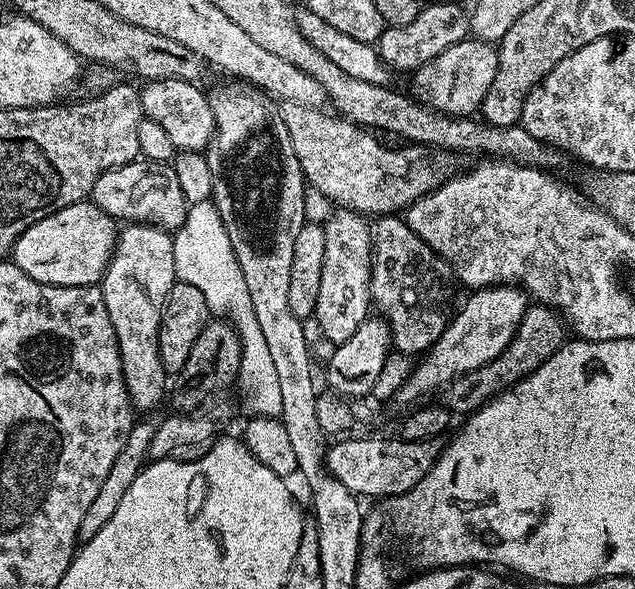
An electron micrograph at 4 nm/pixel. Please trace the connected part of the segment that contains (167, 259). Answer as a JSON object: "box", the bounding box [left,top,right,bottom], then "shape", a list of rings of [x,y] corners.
{"box":[101,223,177,414],"shape":[[[128,223],[127,228],[118,233],[115,251],[101,281],[105,310],[109,310],[109,322],[117,334],[117,346],[121,354],[121,370],[125,378],[125,390],[131,400],[131,407],[147,414],[163,400],[163,391],[167,388],[169,374],[163,369],[159,353],[159,323],[169,290],[177,279],[173,262],[173,236],[166,228],[156,228],[153,224]]]}

